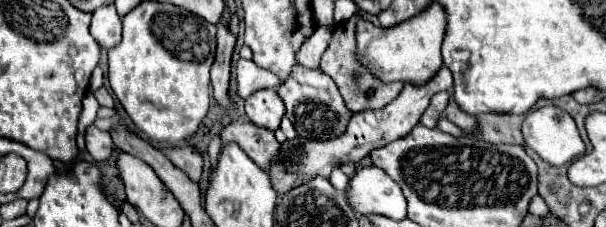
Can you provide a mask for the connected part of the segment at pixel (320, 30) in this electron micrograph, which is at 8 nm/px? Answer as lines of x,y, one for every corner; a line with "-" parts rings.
336,23
329,27
317,26
315,34
305,41
297,52
297,61
300,65
312,69
319,68
321,56
329,45
335,26

